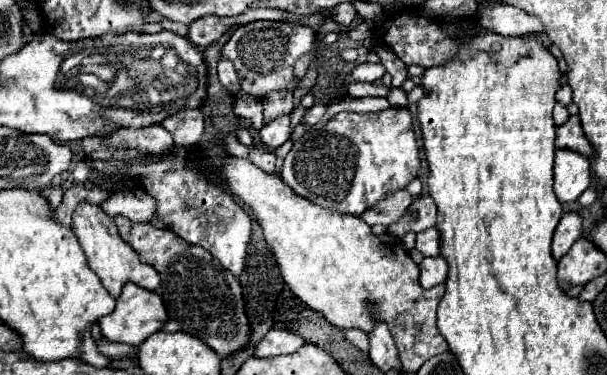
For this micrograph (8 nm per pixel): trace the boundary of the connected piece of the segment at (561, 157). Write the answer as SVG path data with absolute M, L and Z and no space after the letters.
M559 149L555 153L555 195L561 203L577 201L591 183L589 159L575 151Z

